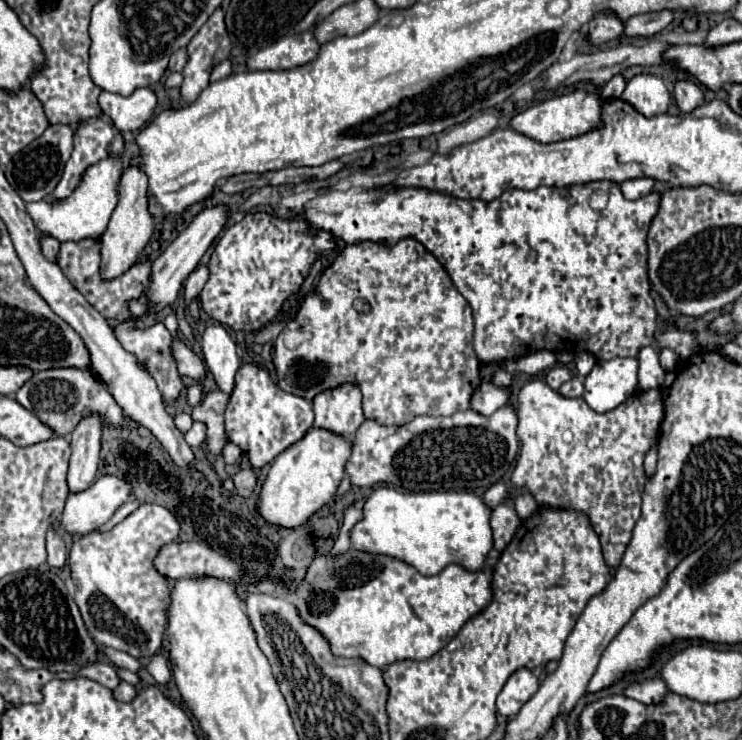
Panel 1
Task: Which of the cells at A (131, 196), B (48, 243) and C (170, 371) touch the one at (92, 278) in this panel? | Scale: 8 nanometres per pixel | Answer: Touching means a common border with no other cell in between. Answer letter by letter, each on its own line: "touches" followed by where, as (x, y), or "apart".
A: touches (100, 264)
B: touches (58, 252)
C: touches (122, 320)

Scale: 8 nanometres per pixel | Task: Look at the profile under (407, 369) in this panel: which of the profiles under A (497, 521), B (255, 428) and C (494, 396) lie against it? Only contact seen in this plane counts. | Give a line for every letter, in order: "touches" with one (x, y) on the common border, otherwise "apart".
A: apart
B: touches (290, 393)
C: touches (472, 394)

